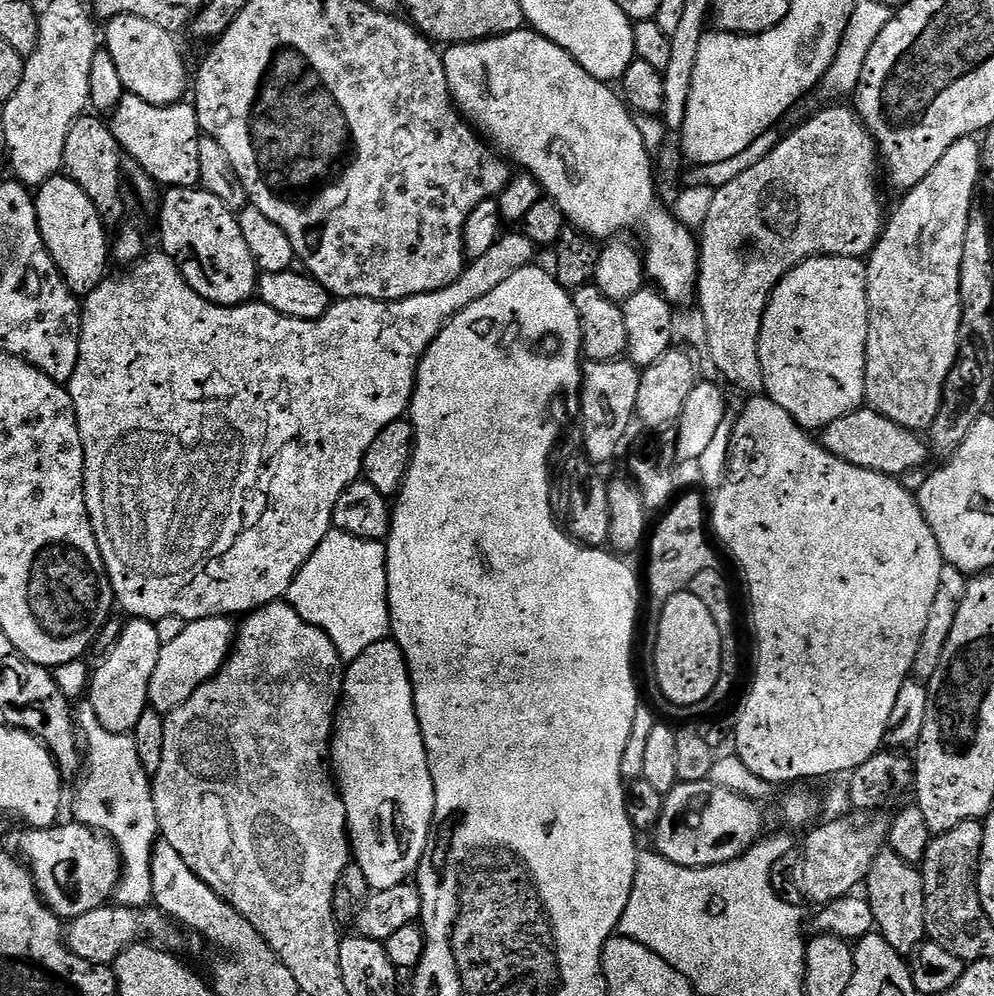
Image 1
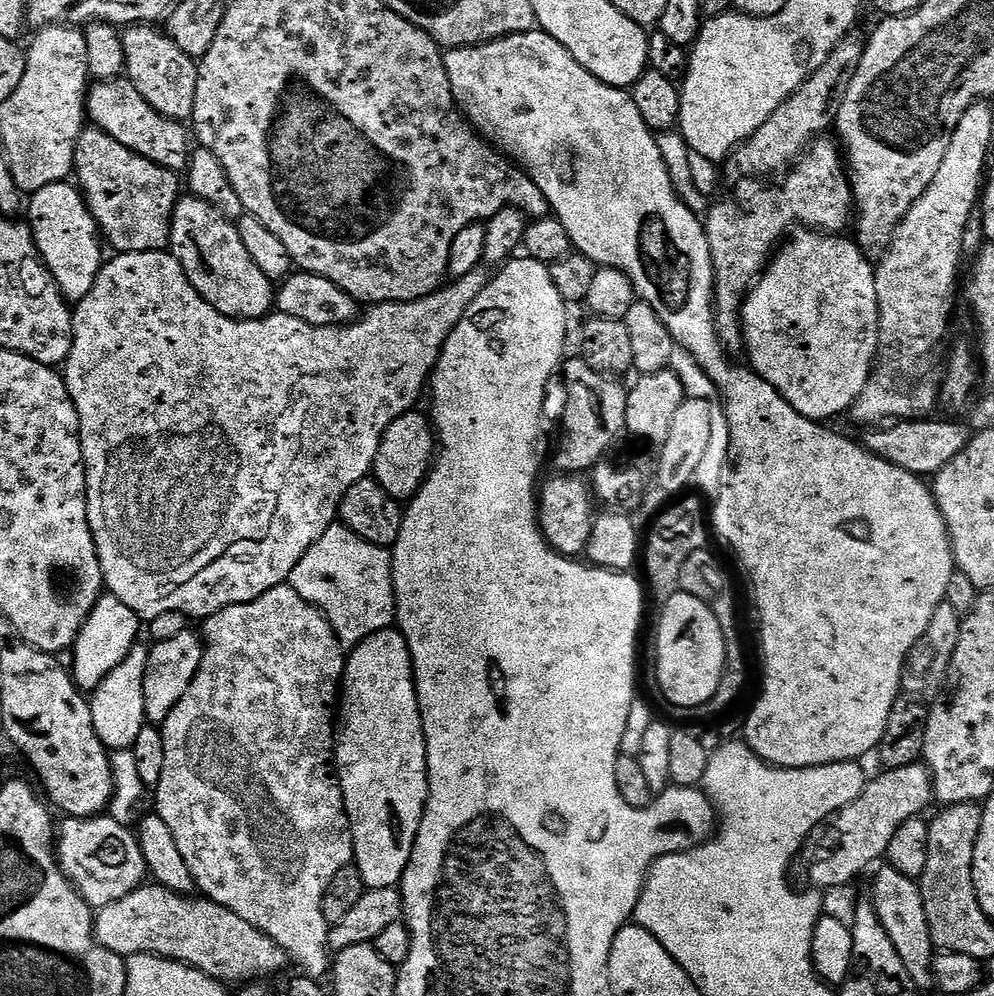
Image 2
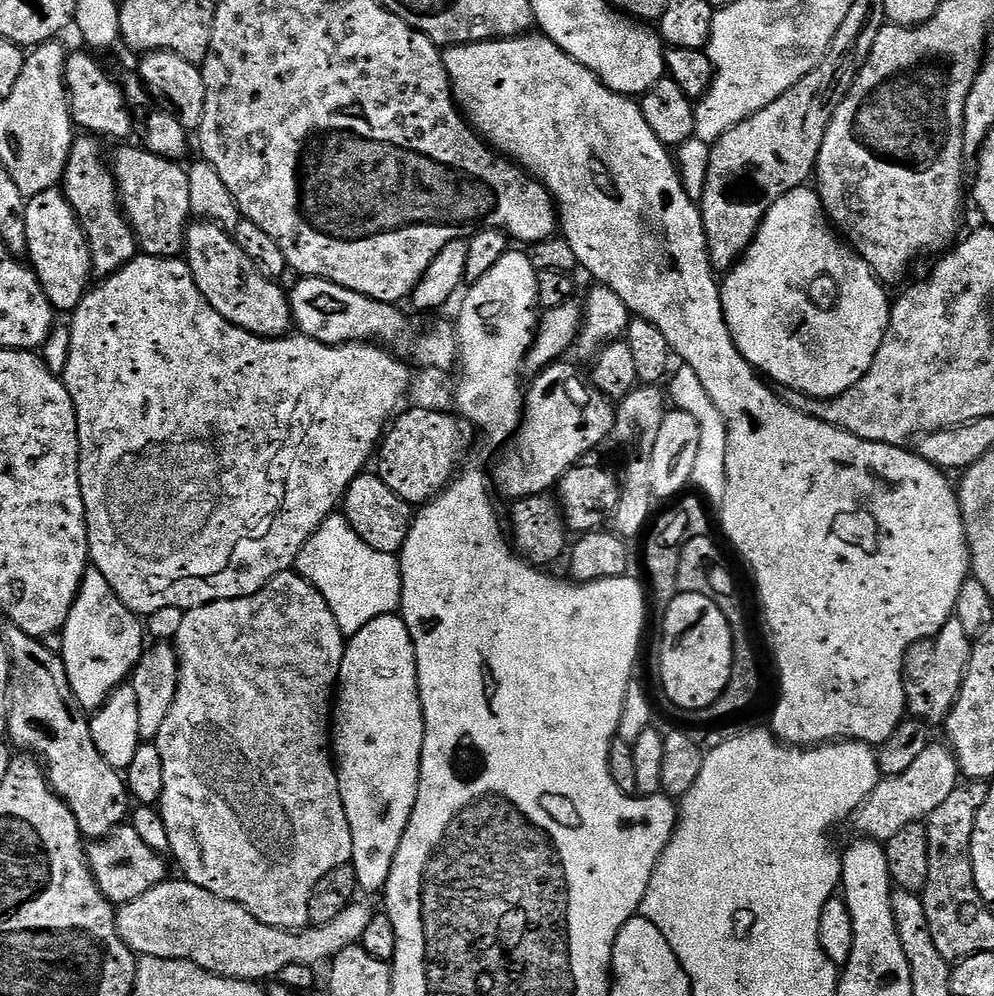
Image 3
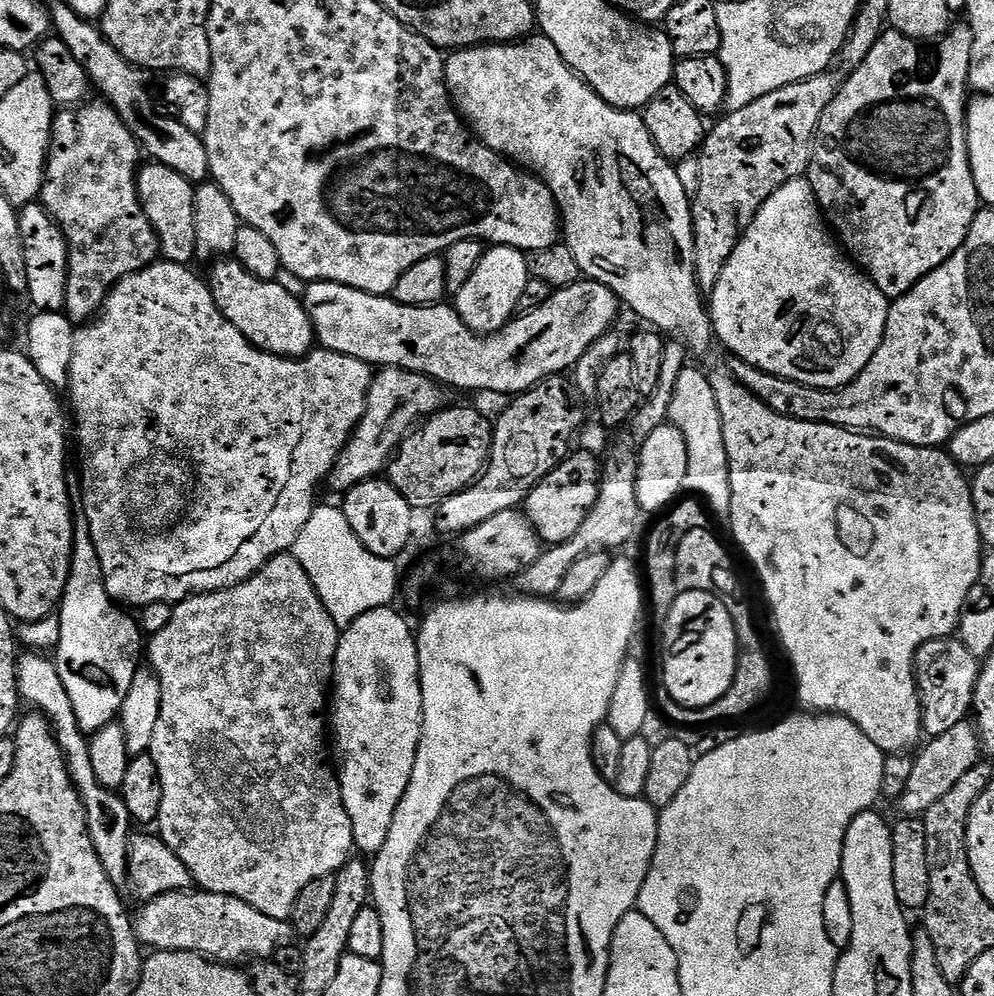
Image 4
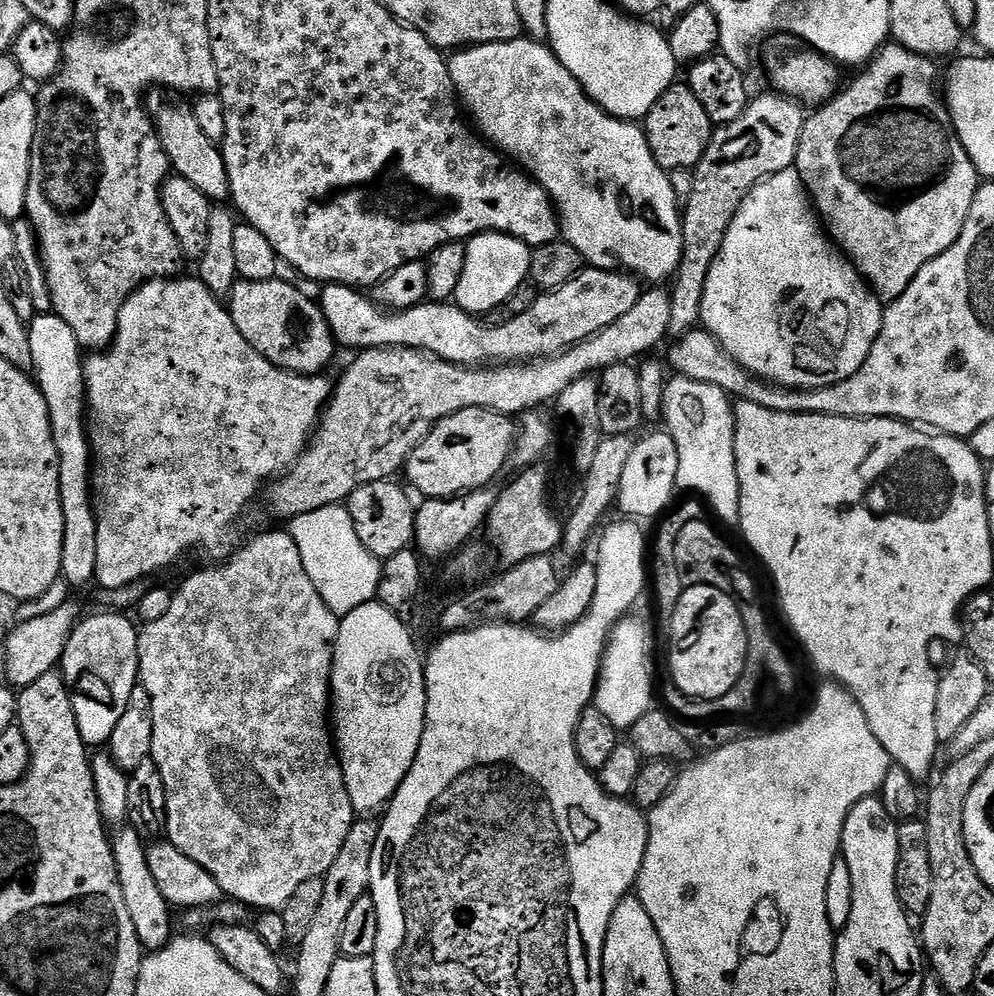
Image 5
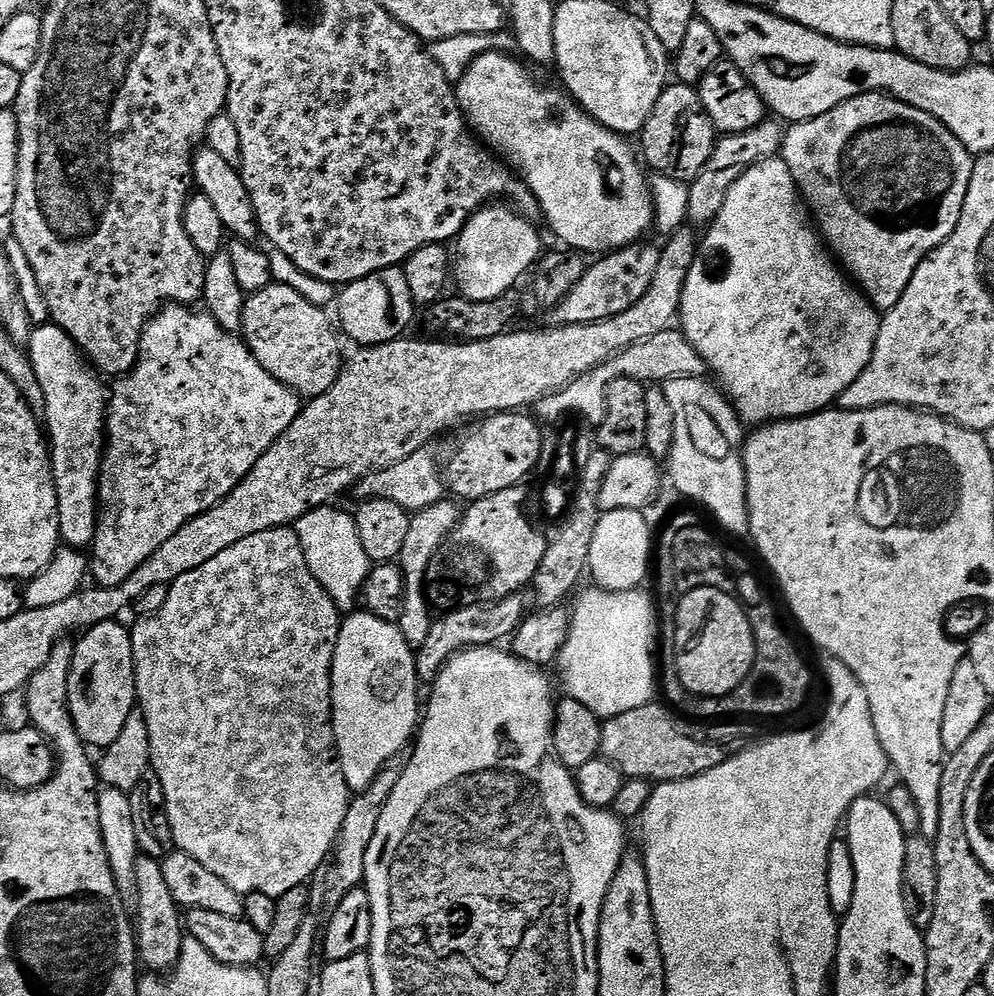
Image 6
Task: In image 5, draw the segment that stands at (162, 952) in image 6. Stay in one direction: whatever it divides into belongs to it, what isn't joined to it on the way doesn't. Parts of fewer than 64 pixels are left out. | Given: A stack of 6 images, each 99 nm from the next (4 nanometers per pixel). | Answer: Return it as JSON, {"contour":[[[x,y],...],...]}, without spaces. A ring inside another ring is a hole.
{"contour":[[[130,826],[121,827],[117,832],[120,833],[117,836],[115,833],[111,842],[118,882],[122,886],[122,898],[126,898],[126,910],[130,910],[130,922],[134,922],[134,934],[138,934],[141,949],[145,953],[157,952],[160,948],[165,948],[173,938],[174,912],[166,898],[162,898],[162,890],[158,890],[158,884],[154,882],[154,874],[150,874],[146,841]]]}

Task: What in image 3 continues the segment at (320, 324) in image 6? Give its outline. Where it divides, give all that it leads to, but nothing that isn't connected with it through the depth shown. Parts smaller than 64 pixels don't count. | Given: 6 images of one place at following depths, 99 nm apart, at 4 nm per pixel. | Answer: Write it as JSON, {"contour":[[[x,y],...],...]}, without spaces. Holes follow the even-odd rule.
{"contour":[[[192,222],[184,240],[186,263],[198,290],[234,326],[255,336],[279,338],[293,327],[292,306],[289,293],[274,280],[262,278],[258,266],[238,250],[238,242],[217,224]]]}

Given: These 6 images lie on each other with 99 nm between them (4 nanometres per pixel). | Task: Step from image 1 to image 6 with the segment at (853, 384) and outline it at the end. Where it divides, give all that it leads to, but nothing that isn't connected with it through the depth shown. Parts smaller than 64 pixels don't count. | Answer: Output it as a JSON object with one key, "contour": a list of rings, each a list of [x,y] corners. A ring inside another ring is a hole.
{"contour":[[[782,158],[770,160],[760,160],[754,166],[730,186],[730,194],[726,194],[726,202],[722,202],[722,210],[713,218],[711,224],[707,225],[708,232],[698,244],[698,252],[701,257],[712,260],[715,256],[724,256],[728,263],[728,269],[724,272],[721,280],[712,277],[712,268],[703,262],[697,262],[690,266],[690,274],[684,283],[682,290],[682,302],[680,303],[680,314],[678,317],[679,327],[702,354],[705,365],[712,368],[728,368],[732,376],[756,376],[756,424],[763,426],[769,422],[778,420],[796,420],[799,416],[812,416],[815,412],[823,412],[835,405],[840,399],[840,395],[850,387],[866,370],[870,358],[874,354],[874,346],[878,338],[878,330],[882,319],[881,313],[872,307],[872,303],[867,296],[860,291],[859,287],[842,271],[841,265],[834,259],[831,251],[822,243],[817,229],[813,227],[810,220],[810,213],[800,195],[799,188],[796,187],[794,178],[790,174],[790,166]]]}

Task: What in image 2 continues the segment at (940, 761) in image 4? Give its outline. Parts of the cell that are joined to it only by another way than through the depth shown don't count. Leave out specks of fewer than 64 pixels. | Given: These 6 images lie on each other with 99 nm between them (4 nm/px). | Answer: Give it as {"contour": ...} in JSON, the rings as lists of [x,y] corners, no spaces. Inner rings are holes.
{"contour":[[[923,763],[890,768],[881,773],[865,783],[862,794],[858,794],[850,806],[831,817],[824,836],[828,844],[813,846],[808,876],[817,884],[813,884],[817,889],[840,888],[858,879],[875,860],[883,861],[888,855],[890,838],[894,838],[902,822],[910,822],[910,818],[924,814],[928,803],[933,803],[932,774]]]}

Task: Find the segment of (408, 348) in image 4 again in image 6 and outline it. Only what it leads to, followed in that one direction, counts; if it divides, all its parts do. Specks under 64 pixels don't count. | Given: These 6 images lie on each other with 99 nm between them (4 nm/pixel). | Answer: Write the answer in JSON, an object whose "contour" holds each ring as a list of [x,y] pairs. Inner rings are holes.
{"contour":[[[648,243],[631,244],[629,248],[601,255],[597,264],[589,263],[582,274],[582,282],[578,282],[578,286],[566,294],[557,308],[551,309],[551,323],[559,326],[602,322],[606,318],[614,318],[614,314],[622,314],[622,310],[630,310],[630,306],[634,306],[634,302],[638,302],[638,298],[650,290],[650,282],[654,282],[660,248]]]}

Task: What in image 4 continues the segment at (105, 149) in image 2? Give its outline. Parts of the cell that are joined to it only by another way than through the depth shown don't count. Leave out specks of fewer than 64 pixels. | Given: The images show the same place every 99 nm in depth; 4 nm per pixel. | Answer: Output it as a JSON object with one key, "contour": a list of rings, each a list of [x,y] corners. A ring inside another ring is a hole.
{"contour":[[[148,162],[141,167],[136,177],[136,189],[138,190],[138,198],[140,199],[142,210],[146,214],[146,218],[150,218],[150,226],[154,231],[156,231],[156,243],[158,245],[159,255],[169,264],[182,264],[185,266],[191,265],[193,261],[196,260],[196,239],[194,238],[194,194],[196,193],[196,189],[192,181],[182,178],[182,174],[178,174],[178,170],[170,170],[170,166]]]}

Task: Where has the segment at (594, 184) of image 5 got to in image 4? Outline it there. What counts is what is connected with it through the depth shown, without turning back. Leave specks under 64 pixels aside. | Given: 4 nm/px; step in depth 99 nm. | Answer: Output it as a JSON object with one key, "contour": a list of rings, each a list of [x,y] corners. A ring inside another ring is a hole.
{"contour":[[[542,34],[533,35],[519,42],[511,44],[490,44],[487,46],[473,46],[453,51],[444,62],[444,77],[448,94],[452,97],[461,117],[470,125],[473,133],[490,150],[513,164],[529,171],[548,187],[550,194],[554,194],[556,207],[560,209],[562,221],[562,240],[568,249],[578,258],[581,273],[587,279],[602,282],[602,286],[610,286],[610,290],[620,299],[621,305],[628,308],[636,316],[645,320],[645,325],[659,330],[664,334],[673,334],[682,341],[693,353],[704,352],[714,344],[712,331],[712,317],[706,307],[705,297],[700,291],[700,284],[696,280],[696,266],[694,264],[694,230],[692,229],[692,201],[682,190],[682,182],[678,182],[678,174],[673,161],[668,160],[654,146],[650,138],[650,130],[646,130],[643,115],[636,110],[616,108],[604,101],[589,84],[579,76],[558,54],[554,42],[550,42]]]}

